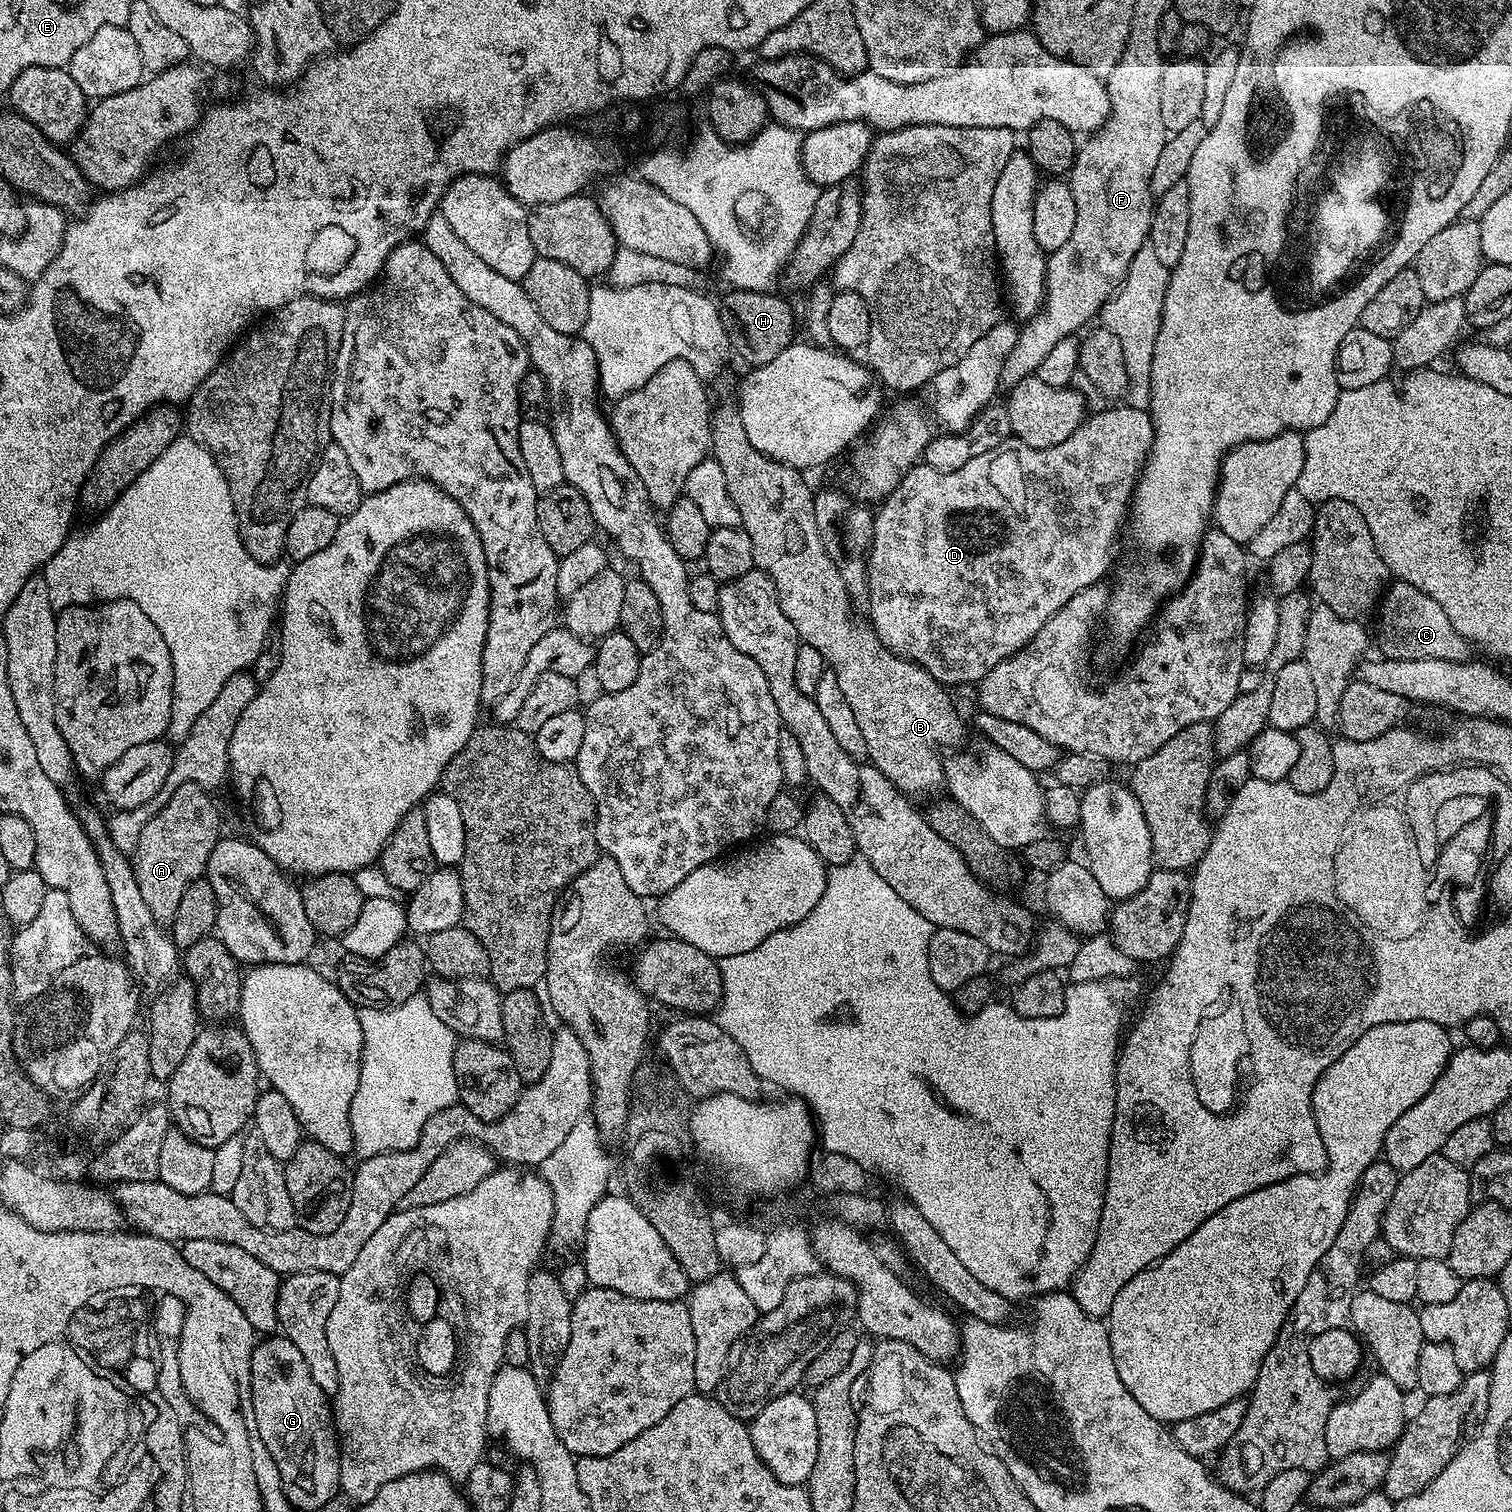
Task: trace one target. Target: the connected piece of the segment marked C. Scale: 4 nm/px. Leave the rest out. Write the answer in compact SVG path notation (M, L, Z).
M1393 579L1384 589L1379 601L1380 617L1374 628L1374 644L1380 647L1379 655L1389 660L1417 660L1418 658L1442 658L1443 660L1466 660L1470 645L1454 630L1446 610L1430 594L1410 586L1410 582Z

